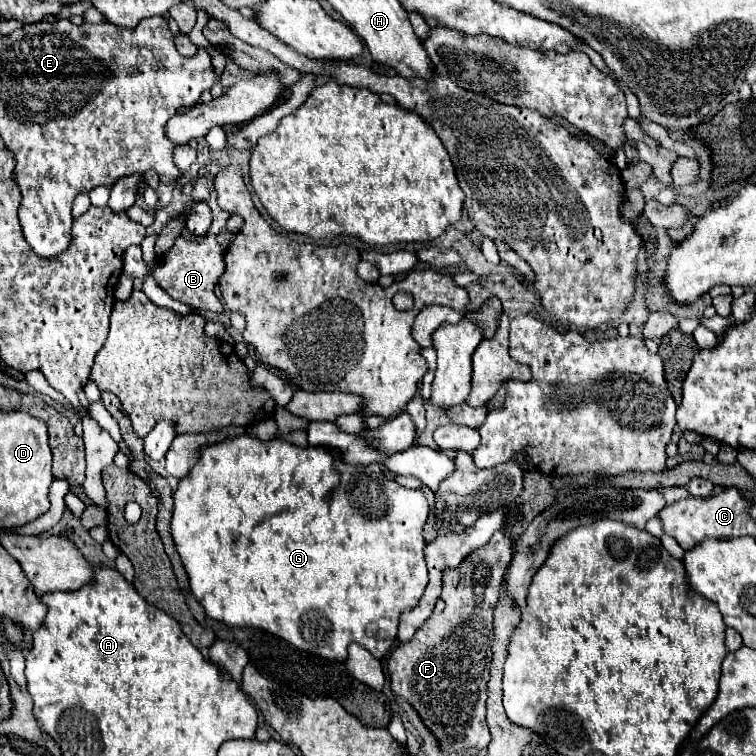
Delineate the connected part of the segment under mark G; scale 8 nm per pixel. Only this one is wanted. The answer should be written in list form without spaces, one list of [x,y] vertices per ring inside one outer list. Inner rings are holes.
[[[238,436],[234,440],[224,440],[220,444],[204,446],[198,464],[190,470],[188,478],[182,478],[178,484],[178,490],[174,492],[174,514],[172,514],[172,538],[176,542],[176,550],[182,558],[182,564],[188,572],[190,580],[190,590],[196,596],[196,600],[204,606],[206,616],[218,622],[224,622],[226,626],[238,628],[238,626],[248,626],[248,628],[260,628],[266,630],[298,650],[328,658],[328,660],[338,660],[344,662],[348,656],[348,644],[358,642],[364,646],[372,656],[382,658],[390,650],[400,614],[412,610],[420,596],[424,594],[424,588],[428,584],[428,570],[424,562],[424,538],[422,538],[422,526],[428,520],[428,500],[420,490],[408,490],[394,480],[390,480],[378,464],[354,464],[348,466],[340,460],[340,454],[328,446],[292,446],[286,440],[270,440],[262,442],[252,436]]]

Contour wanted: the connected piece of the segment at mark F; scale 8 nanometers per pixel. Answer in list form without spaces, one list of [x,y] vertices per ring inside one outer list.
[[[496,532],[486,546],[474,550],[458,568],[448,570],[444,574],[442,590],[442,600],[446,602],[444,610],[440,614],[432,614],[410,642],[398,646],[388,658],[392,692],[412,704],[424,726],[438,740],[440,750],[446,754],[464,754],[472,748],[484,750],[490,744],[490,732],[486,724],[486,686],[494,640],[492,612],[498,602],[502,576],[512,560],[512,548],[512,540],[504,532]]]

